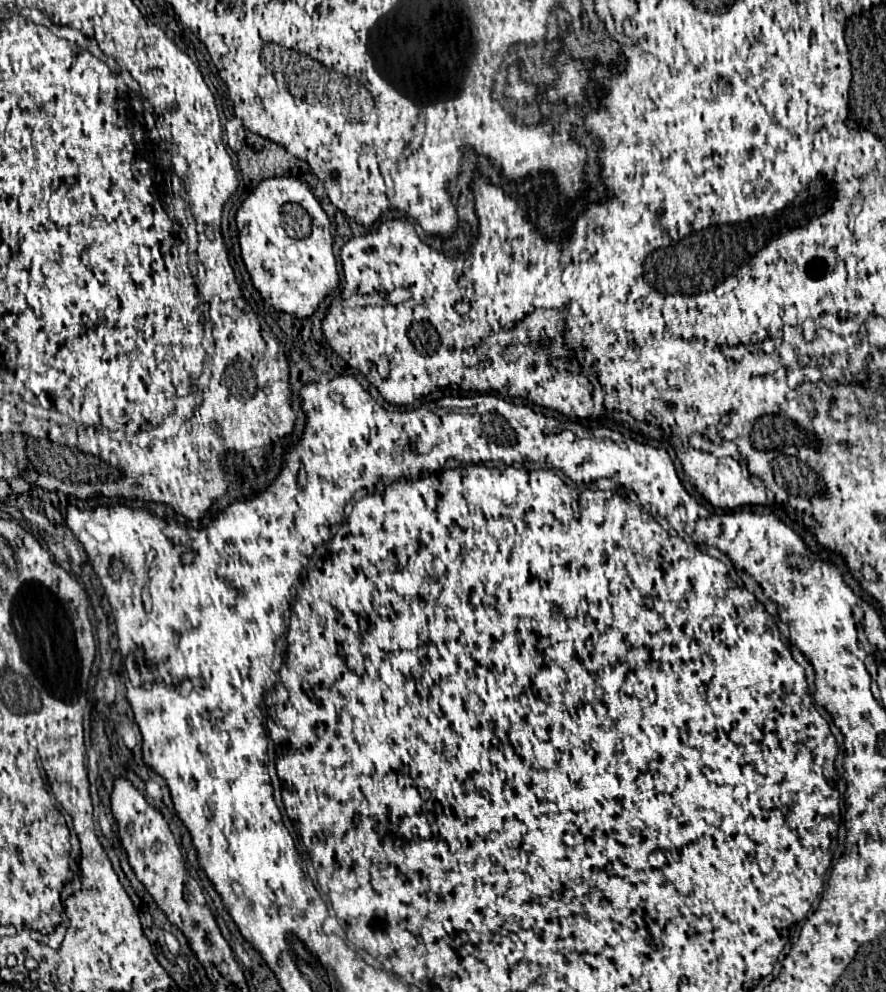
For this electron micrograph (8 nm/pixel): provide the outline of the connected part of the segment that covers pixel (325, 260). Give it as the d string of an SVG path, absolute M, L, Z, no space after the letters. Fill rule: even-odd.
M290 176L262 180L238 208L236 226L244 266L252 278L254 288L272 308L296 318L306 318L318 308L324 296L338 286L330 220L312 189L306 184L300 184L300 180ZM280 216L288 216L286 232L292 238L308 236L312 218L312 234L306 240L292 240L284 232Z

